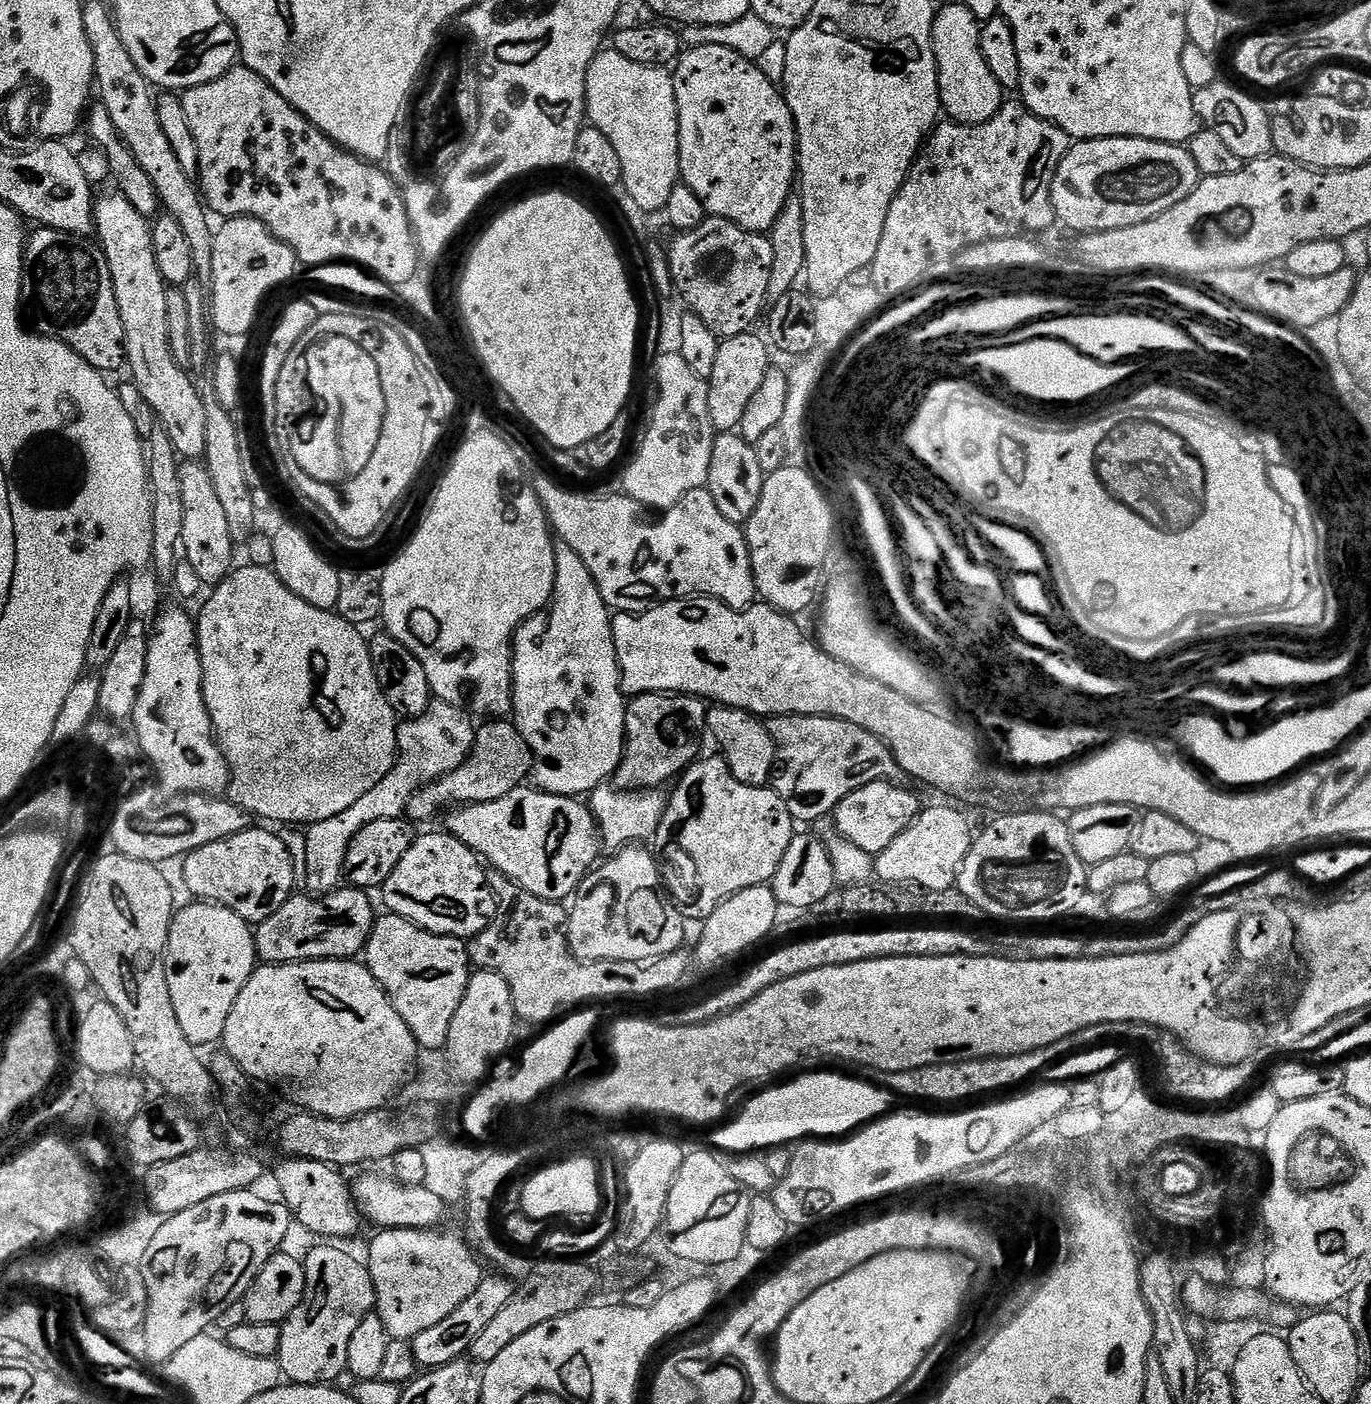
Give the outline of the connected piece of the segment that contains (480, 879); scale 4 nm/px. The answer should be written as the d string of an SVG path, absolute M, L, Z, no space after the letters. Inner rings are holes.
M447 831L428 832L417 835L416 841L402 854L402 862L394 866L394 874L386 878L382 889L384 904L393 916L401 916L414 922L420 928L439 936L456 936L465 942L472 939L498 915L496 911L496 896L488 884L488 872L471 848L467 848L461 840L449 836Z

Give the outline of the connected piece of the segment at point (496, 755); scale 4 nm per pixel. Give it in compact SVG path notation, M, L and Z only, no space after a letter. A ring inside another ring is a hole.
M504 718L481 723L476 729L476 744L466 762L462 762L458 770L416 792L408 803L407 815L413 821L419 822L438 815L440 811L443 813L449 806L494 802L521 787L529 779L533 763L532 754L518 734L515 724Z

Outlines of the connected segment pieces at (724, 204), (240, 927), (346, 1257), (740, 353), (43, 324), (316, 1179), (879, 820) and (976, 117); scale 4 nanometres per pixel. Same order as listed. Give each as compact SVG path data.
M699 45L697 48L689 48L675 61L674 94L678 102L678 134L680 135L680 178L702 202L705 213L708 216L726 218L734 222L739 228L744 228L747 232L758 232L767 234L771 232L774 222L778 222L778 214L782 206L793 195L794 185L798 180L798 157L796 155L796 123L790 114L790 106L784 100L784 93L770 78L762 74L762 70L753 61L743 57L742 54L735 53L734 50L727 49L726 46Z
M207 902L188 903L192 904L185 908L183 905L172 918L164 955L166 986L170 986L170 1002L174 1002L174 1014L178 1014L178 1022L182 1025L186 1038L190 1038L194 1045L203 1046L224 1039L226 1018L230 1018L230 1010L234 1010L234 998L242 994L242 986L246 986L250 974L258 967L256 937L253 925L234 914L234 910Z
M320 1242L317 1248L308 1252L308 1257L303 1257L302 1263L306 1274L306 1286L302 1294L302 1302L280 1325L280 1371L285 1381L294 1384L322 1384L332 1386L337 1383L340 1375L348 1372L348 1351L350 1338L362 1318L373 1315L376 1306L376 1291L374 1282L368 1273L367 1263L363 1259L355 1260L348 1252L343 1252L343 1247L332 1242Z
M747 331L734 338L719 341L714 370L707 378L710 418L713 429L717 433L736 432L739 429L742 414L746 414L746 406L750 406L750 398L754 398L754 394L758 394L758 390L762 386L762 378L766 378L768 373L770 367L769 345L763 335L760 335L761 337L752 335L751 331Z
M37 227L36 233L27 237L24 246L24 273L22 274L22 300L26 312L32 315L31 327L41 336L62 342L74 350L90 366L100 372L111 374L126 364L124 355L124 331L122 314L118 314L118 298L114 294L114 282L108 260L99 243L75 236L62 230Z
M295 1158L281 1161L276 1168L276 1188L280 1191L279 1199L292 1213L297 1225L301 1224L306 1231L320 1236L316 1238L331 1238L336 1242L344 1242L340 1240L359 1230L362 1217L352 1202L349 1181L344 1181L340 1177L343 1175L333 1165Z
M886 780L870 782L870 786L862 786L862 790L854 790L854 794L846 794L840 805L836 807L834 821L835 831L844 836L858 850L866 850L871 857L877 856L902 830L906 830L922 811L922 803L918 797L907 792L907 787L890 784Z
M963 2L941 7L936 14L932 27L932 45L936 55L938 86L940 87L940 106L949 121L958 124L981 124L994 114L998 114L1001 104L1005 103L1006 92L1001 88L998 78L990 74L986 58L982 58L980 45L981 21L970 14Z

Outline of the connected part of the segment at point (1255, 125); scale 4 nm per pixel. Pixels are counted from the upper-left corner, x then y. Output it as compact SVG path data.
M1217 82L1205 88L1195 89L1192 101L1194 110L1198 114L1201 125L1207 131L1218 134L1238 158L1246 162L1257 160L1269 155L1273 151L1272 146L1272 121L1273 117L1252 96L1247 96L1240 88L1232 84Z

